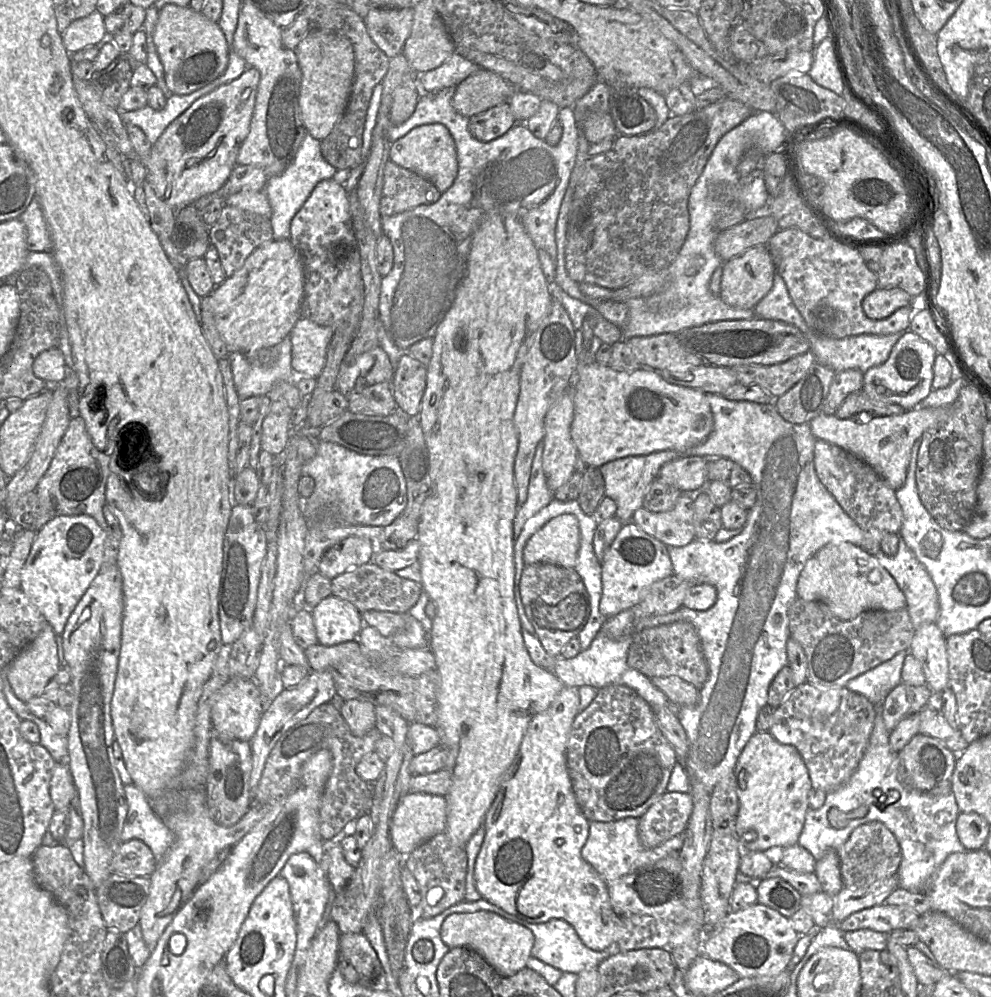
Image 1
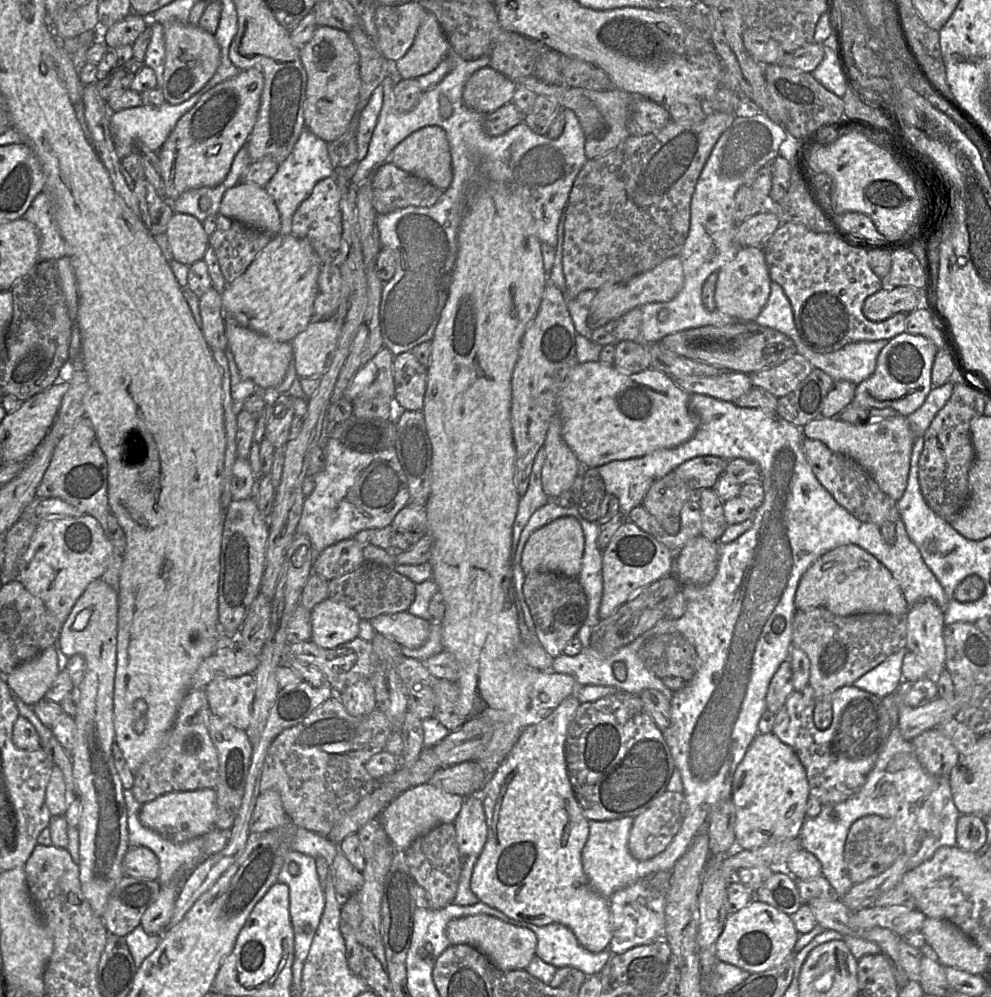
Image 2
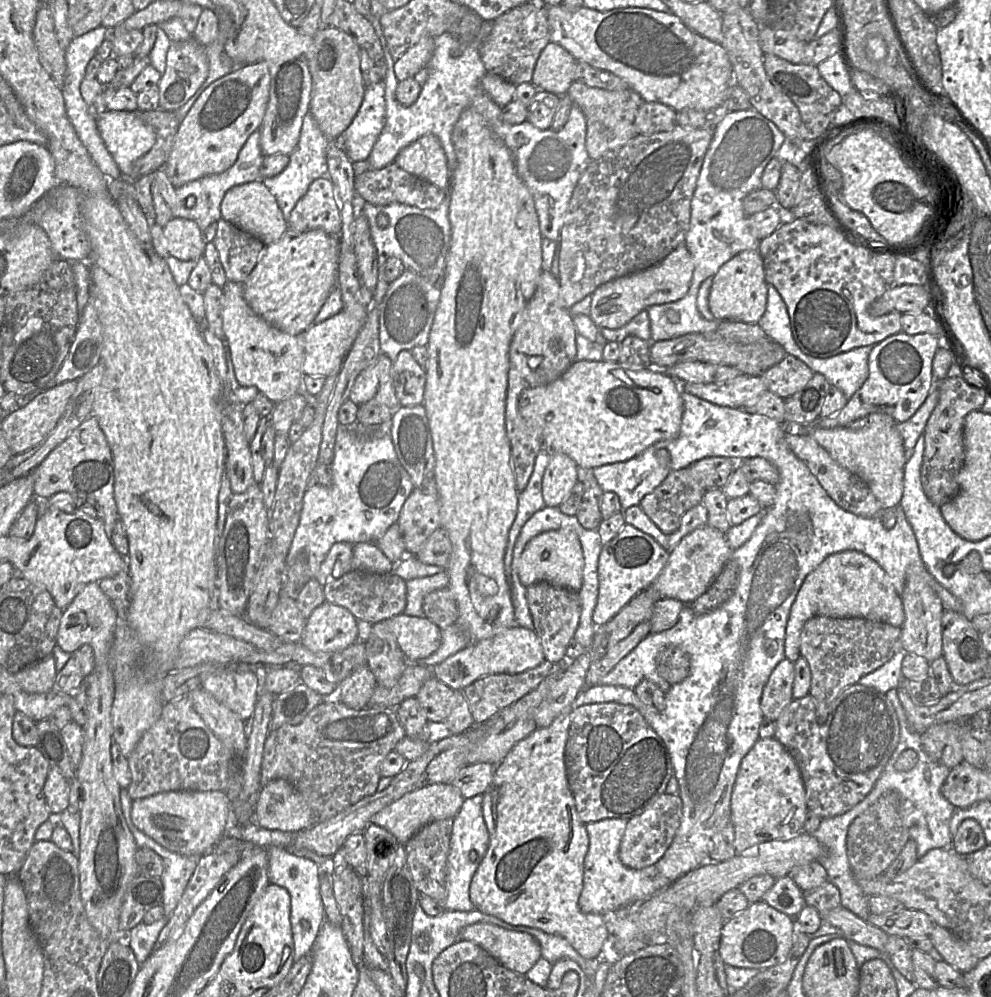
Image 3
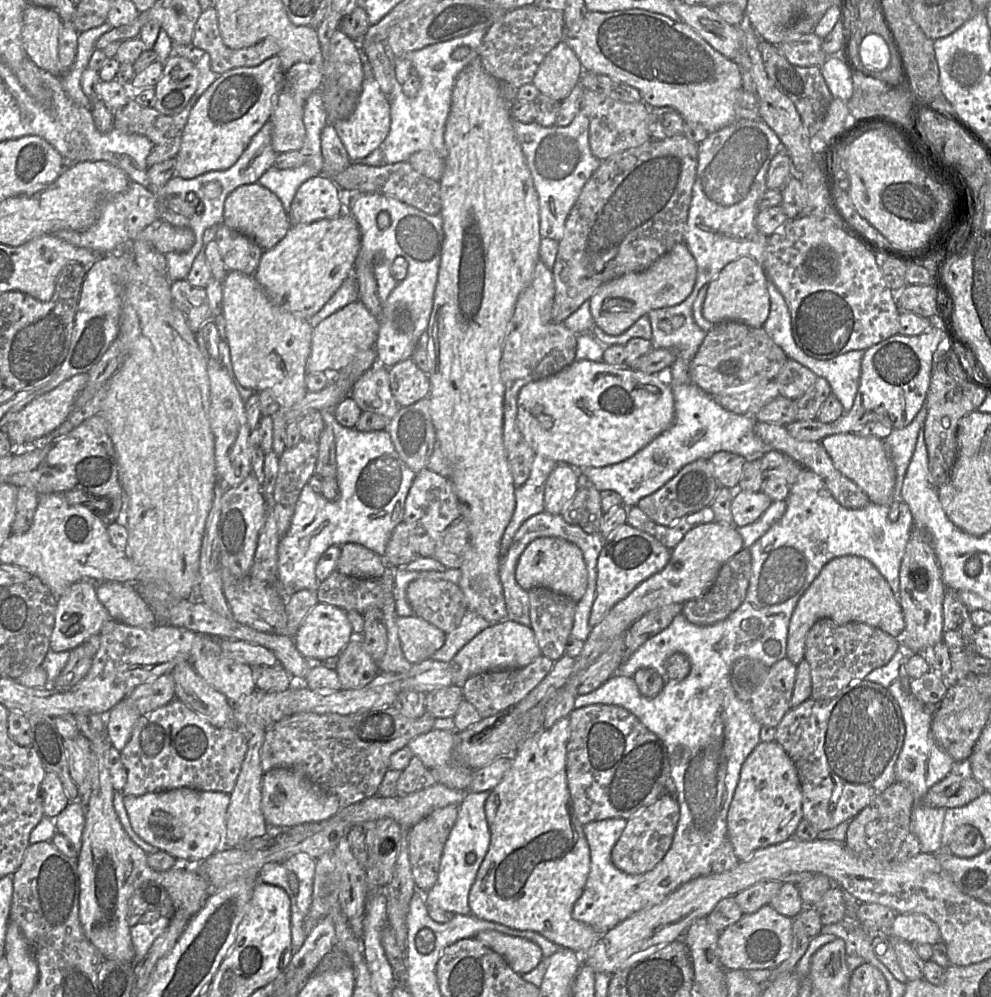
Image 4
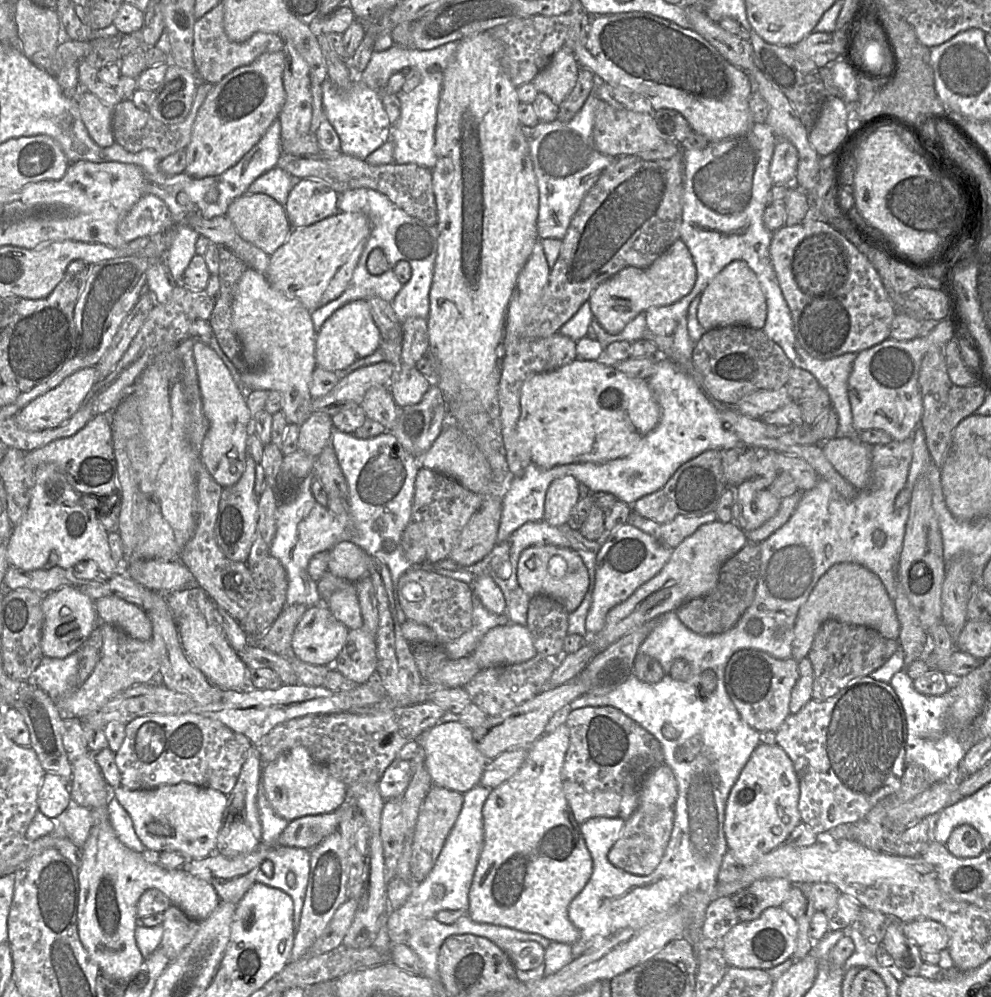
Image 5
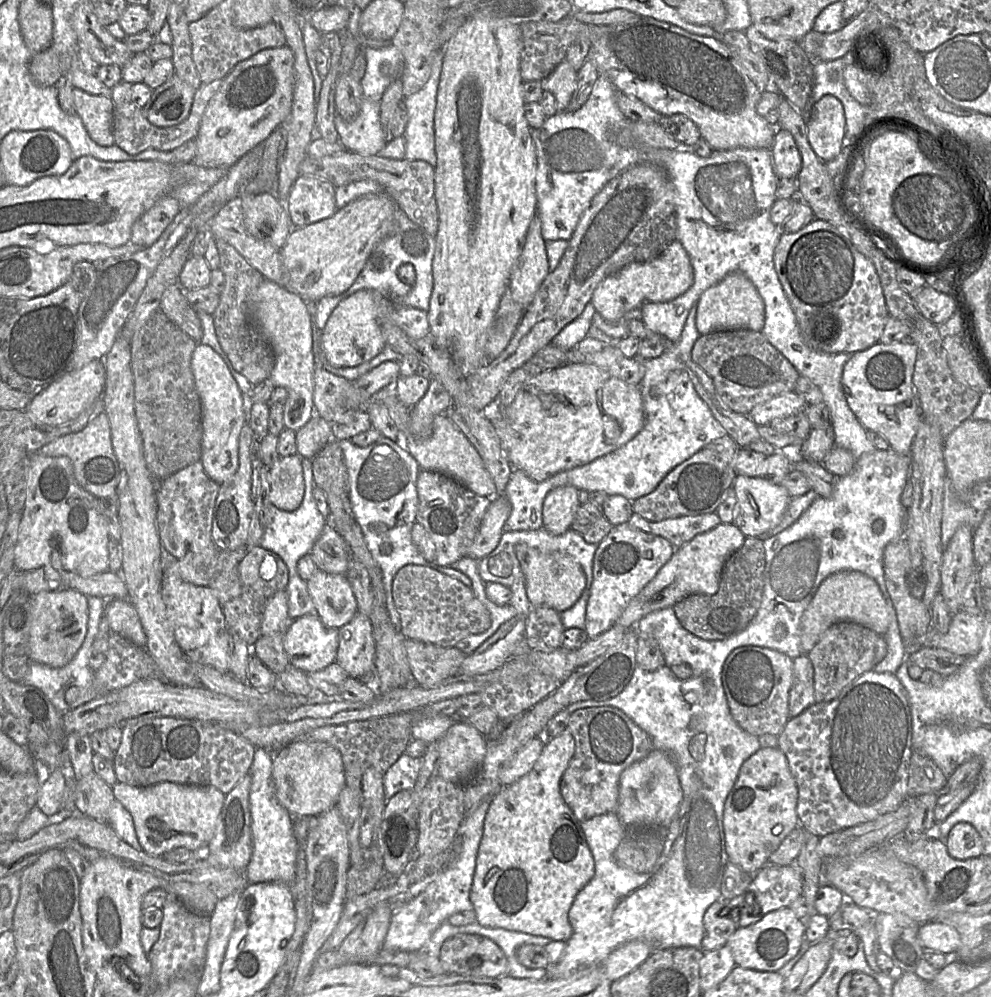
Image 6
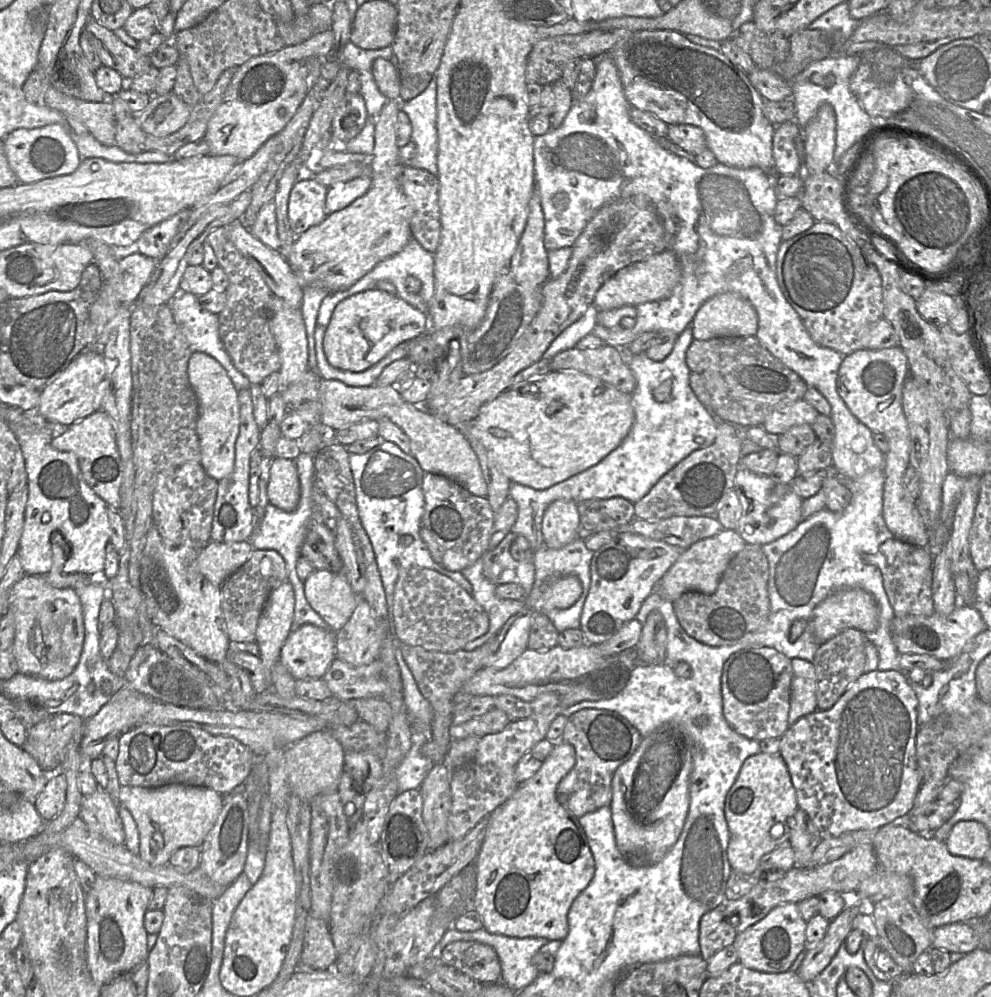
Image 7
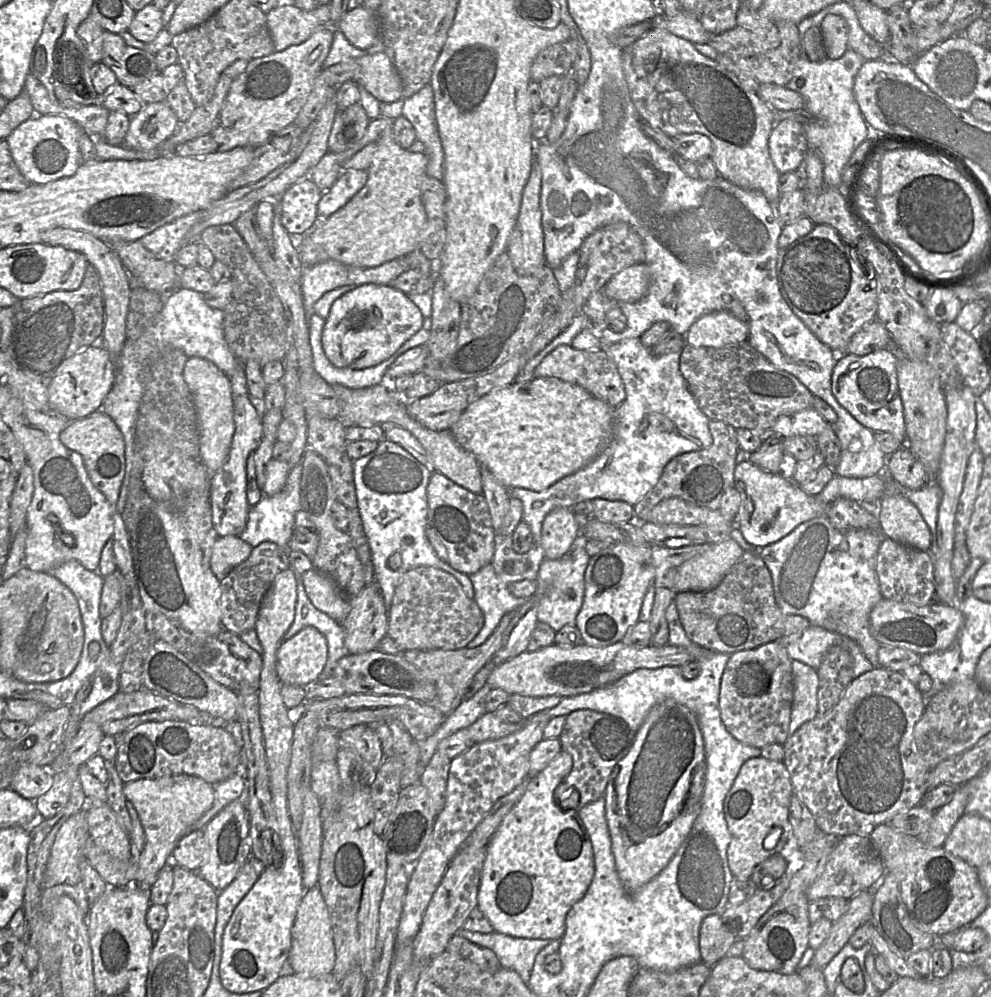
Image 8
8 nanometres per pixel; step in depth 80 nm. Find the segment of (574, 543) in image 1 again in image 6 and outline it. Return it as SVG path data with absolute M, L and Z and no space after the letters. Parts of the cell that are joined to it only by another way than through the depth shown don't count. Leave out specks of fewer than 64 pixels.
M522 543L515 546L515 555L525 577L526 593L532 607L550 607L562 613L580 599L586 586L586 576L570 556L541 552Z

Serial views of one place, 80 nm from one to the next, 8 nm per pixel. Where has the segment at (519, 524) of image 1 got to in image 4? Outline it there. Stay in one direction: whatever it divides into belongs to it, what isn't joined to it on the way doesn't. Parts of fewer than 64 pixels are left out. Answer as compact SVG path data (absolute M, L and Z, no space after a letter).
M541 455L535 456L531 467L529 478L522 486L516 487L515 489L516 506L515 506L512 519L508 524L507 528L505 529L505 532L502 537L501 558L509 550L512 544L512 541L514 539L514 536L516 535L517 531L522 526L522 524L530 517L545 511L545 505L544 505L545 484L550 473L560 464L566 464L566 463L558 463L558 462L546 459Z

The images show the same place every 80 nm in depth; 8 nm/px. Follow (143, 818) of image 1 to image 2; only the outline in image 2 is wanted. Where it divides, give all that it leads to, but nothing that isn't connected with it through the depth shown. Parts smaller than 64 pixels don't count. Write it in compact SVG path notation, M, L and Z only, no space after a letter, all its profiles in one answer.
M123 789L123 796L127 808L127 826L130 846L144 846L152 850L159 860L159 876L158 880L162 885L171 883L185 883L190 874L206 857L209 857L221 851L229 839L231 831L220 832L218 828L212 829L209 833L202 837L197 837L183 843L173 843L163 838L157 832L145 827L139 820L139 812L142 804L139 803L132 793L131 789Z

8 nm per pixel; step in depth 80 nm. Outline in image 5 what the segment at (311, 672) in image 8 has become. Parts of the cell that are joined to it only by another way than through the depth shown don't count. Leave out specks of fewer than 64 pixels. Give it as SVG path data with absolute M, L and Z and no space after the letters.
M324 604L310 607L297 624L291 651L303 662L333 666L343 648L349 628L338 621Z

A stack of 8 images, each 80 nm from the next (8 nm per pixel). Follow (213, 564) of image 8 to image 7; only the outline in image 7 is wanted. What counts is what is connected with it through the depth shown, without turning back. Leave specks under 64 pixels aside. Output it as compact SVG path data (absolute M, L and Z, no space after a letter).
M211 541L201 549L197 566L212 584L220 586L250 557L253 547L249 541L219 543Z

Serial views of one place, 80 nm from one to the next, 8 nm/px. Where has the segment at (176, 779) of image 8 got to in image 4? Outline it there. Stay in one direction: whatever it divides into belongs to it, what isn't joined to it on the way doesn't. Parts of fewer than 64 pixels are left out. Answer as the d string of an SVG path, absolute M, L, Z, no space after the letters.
M182 787L141 796L124 794L123 802L135 833L178 861L200 863L224 846L230 802L230 795L227 793Z

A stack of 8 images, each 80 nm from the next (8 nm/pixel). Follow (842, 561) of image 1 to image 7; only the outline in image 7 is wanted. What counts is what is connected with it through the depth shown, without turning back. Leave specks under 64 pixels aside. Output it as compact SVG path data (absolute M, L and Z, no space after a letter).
M854 588L834 593L813 610L810 627L825 642L847 628L871 633L878 626L878 610L873 596Z

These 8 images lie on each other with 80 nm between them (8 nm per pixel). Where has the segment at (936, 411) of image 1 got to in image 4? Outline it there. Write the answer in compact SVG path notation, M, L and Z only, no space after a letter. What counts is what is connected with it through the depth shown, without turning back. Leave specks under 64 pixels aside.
M841 433L825 437L820 441L831 458L834 467L858 485L870 502L889 506L895 499L895 468L885 450L884 441L873 437L861 437L856 433Z

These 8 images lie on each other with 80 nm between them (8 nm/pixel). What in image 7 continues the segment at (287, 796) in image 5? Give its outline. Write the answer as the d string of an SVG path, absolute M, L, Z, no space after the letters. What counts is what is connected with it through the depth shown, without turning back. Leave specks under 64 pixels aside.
M329 729L310 733L283 751L291 792L308 802L322 793L338 790L344 771L345 749Z

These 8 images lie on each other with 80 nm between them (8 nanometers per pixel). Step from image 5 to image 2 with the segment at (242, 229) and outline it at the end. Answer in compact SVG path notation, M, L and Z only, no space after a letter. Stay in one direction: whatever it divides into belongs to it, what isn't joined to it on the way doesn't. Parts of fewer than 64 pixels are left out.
M240 182L229 188L221 200L219 214L272 236L279 234L280 214L264 187Z

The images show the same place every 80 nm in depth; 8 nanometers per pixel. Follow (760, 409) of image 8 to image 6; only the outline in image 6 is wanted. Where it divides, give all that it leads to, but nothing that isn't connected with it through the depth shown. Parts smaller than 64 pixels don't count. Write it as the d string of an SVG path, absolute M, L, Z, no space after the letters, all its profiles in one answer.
M721 330L702 335L692 348L691 360L712 379L721 403L727 409L746 416L756 406L794 391L800 377L796 368L761 331Z

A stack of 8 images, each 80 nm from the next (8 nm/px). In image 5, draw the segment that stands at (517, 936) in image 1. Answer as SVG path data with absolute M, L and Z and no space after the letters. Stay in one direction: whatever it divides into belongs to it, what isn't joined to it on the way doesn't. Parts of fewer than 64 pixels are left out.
M510 940L499 947L509 956L516 970L534 970L545 960L546 949L535 941Z

